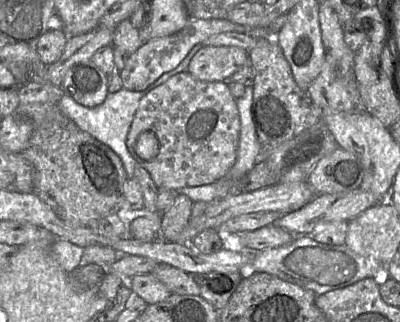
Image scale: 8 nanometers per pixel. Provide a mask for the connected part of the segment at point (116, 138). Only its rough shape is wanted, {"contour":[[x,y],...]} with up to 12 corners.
{"contour":[[122,88],[88,108],[63,95],[58,109],[111,148],[128,178],[137,161],[126,137],[146,92]]}

